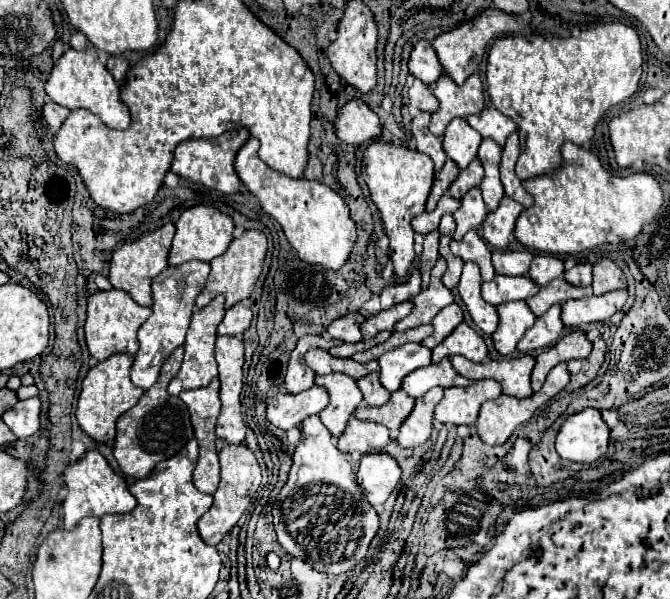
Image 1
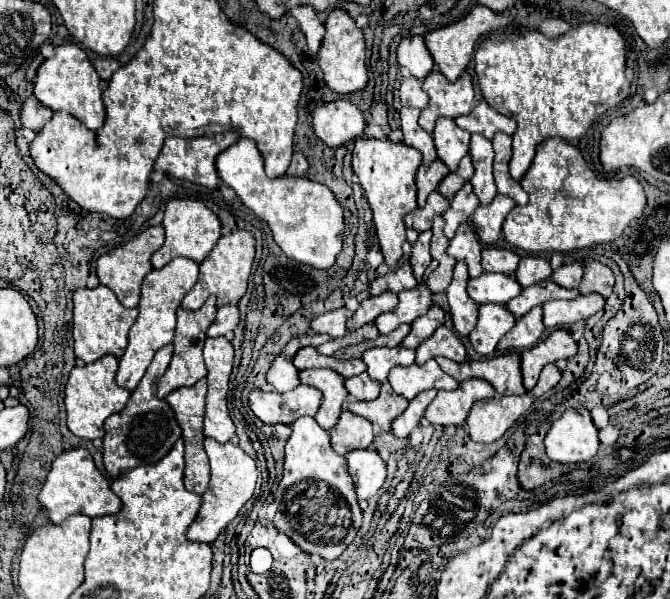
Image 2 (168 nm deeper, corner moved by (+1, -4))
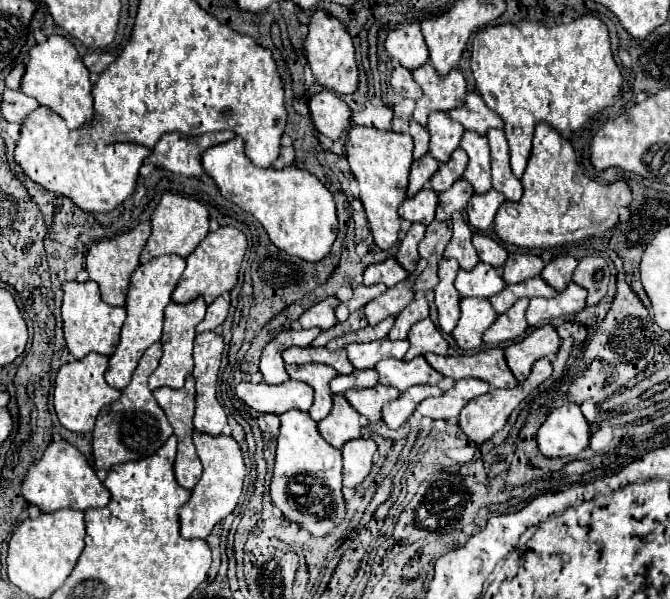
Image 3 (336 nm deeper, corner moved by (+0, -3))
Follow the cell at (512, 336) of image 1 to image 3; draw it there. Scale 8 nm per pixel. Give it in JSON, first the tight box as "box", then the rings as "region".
{"box":[452,298,498,350],"region":[[[462,298],[460,310],[462,316],[452,336],[460,348],[478,350],[482,346],[484,332],[496,322],[498,314],[484,298]]]}

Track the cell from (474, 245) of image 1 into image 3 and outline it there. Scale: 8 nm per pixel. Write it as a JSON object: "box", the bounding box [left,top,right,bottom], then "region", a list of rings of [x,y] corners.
{"box":[444,214,480,270],"region":[[[452,214],[452,240],[444,250],[444,258],[458,260],[462,270],[472,270],[480,260],[472,246],[472,230],[464,222],[462,214]]]}

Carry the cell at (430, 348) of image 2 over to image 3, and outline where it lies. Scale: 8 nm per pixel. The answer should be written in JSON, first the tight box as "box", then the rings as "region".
{"box":[406,318,448,360],"region":[[[424,318],[424,320],[416,322],[416,326],[412,326],[412,330],[408,334],[408,342],[410,342],[410,350],[406,354],[406,360],[424,356],[428,352],[448,356],[448,342],[444,340],[438,326],[430,318]]]}

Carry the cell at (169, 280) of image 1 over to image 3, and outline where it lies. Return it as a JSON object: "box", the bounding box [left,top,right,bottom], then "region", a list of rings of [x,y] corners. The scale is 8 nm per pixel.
{"box":[106,256,186,390],"region":[[[160,256],[148,264],[136,268],[130,280],[130,290],[126,298],[126,322],[122,326],[122,336],[116,352],[110,356],[110,366],[106,370],[106,382],[118,390],[124,390],[144,354],[154,342],[160,342],[164,330],[164,308],[172,302],[172,292],[176,290],[186,260],[180,256]]]}

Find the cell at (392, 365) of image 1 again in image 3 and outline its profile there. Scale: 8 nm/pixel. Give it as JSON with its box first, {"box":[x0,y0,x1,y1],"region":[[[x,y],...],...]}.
{"box":[346,340,410,370],"region":[[[386,340],[386,342],[350,344],[350,346],[346,346],[346,352],[356,370],[370,370],[370,368],[376,368],[376,364],[386,358],[404,360],[408,348],[410,348],[408,340],[404,340],[404,342]]]}

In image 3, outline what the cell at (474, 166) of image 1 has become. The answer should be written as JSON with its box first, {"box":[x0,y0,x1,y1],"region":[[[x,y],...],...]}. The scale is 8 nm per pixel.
{"box":[430,148,468,194],"region":[[[456,148],[454,154],[452,154],[452,158],[450,158],[450,162],[440,164],[440,170],[432,176],[432,182],[430,182],[432,190],[438,192],[438,194],[444,192],[444,190],[448,190],[456,180],[462,178],[466,166],[468,166],[466,152],[462,148]]]}

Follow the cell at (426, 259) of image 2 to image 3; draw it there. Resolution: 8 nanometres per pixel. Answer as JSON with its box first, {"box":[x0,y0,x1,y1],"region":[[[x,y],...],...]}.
{"box":[396,224,426,272],"region":[[[412,224],[410,232],[406,234],[406,238],[400,242],[400,248],[398,248],[398,254],[396,254],[396,260],[402,264],[402,268],[406,272],[414,272],[416,270],[416,262],[420,260],[420,254],[418,254],[418,244],[420,244],[420,238],[424,238],[426,234],[426,226],[424,224]]]}

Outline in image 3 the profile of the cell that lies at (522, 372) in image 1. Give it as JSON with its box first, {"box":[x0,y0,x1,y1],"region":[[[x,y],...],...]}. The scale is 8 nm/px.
{"box":[424,348,518,388],"region":[[[488,348],[468,356],[438,356],[424,354],[430,366],[440,374],[460,380],[460,378],[478,378],[488,382],[494,388],[514,388],[518,380],[506,364],[502,348]]]}

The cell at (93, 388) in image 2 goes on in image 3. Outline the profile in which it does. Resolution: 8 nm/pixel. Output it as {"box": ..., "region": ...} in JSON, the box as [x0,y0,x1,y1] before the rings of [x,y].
{"box":[54,354,120,434],"region":[[[88,354],[82,360],[72,360],[64,364],[58,370],[54,384],[54,410],[64,428],[80,434],[92,432],[98,412],[110,402],[116,402],[120,398],[120,390],[108,386],[108,382],[104,380],[104,374],[108,370],[108,360],[110,358],[102,354]]]}

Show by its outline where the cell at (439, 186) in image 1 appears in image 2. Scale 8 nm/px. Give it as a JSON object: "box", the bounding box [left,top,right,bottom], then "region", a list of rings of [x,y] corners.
{"box":[415,159,449,207],"region":[[[435,159],[435,161],[433,161],[431,165],[427,165],[427,167],[425,167],[425,165],[419,167],[417,177],[415,177],[415,183],[417,183],[417,205],[419,205],[419,207],[423,207],[427,195],[437,189],[437,185],[441,183],[443,177],[447,177],[447,173],[449,173],[449,169],[447,169],[445,163],[439,161],[439,159]]]}

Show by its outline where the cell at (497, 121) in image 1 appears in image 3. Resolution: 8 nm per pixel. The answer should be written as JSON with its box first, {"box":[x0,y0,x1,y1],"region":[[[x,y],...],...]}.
{"box":[450,92,504,134],"region":[[[472,92],[466,96],[466,104],[462,108],[450,110],[450,118],[460,122],[466,130],[474,130],[478,134],[486,134],[490,128],[504,128],[502,118],[486,106],[480,94]]]}

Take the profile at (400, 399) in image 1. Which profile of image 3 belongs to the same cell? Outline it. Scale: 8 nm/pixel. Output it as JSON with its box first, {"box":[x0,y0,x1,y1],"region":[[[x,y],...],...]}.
{"box":[344,384,400,424],"region":[[[378,384],[370,390],[348,390],[348,394],[344,394],[344,396],[352,404],[352,408],[356,408],[362,416],[366,416],[370,420],[370,424],[380,424],[382,406],[388,402],[394,402],[400,396],[400,392],[396,388]]]}

